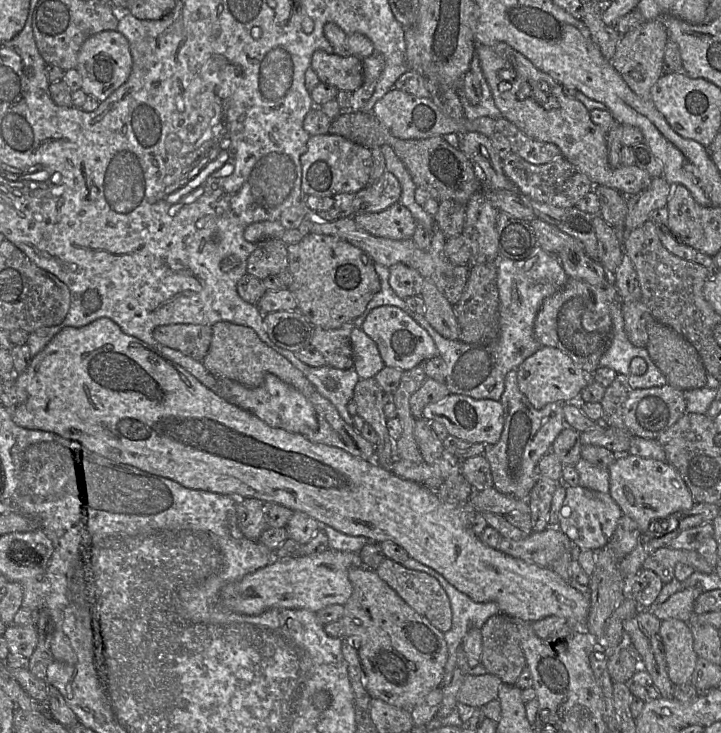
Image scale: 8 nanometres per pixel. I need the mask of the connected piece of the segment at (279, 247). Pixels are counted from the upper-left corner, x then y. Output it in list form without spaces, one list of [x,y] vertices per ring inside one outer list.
[[[268,238],[256,244],[256,249],[247,259],[247,273],[259,279],[274,274],[278,274],[288,267],[288,249],[287,245],[279,238]]]

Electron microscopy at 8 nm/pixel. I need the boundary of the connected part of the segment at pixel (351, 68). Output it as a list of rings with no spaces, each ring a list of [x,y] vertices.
[[[316,50],[311,58],[311,67],[321,82],[338,90],[353,92],[364,83],[362,60],[356,56],[341,57]]]

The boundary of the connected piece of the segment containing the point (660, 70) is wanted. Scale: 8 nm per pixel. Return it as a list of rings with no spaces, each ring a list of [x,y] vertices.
[[[650,20],[622,35],[617,43],[611,64],[641,99],[650,98],[651,87],[664,74],[664,52],[667,42],[668,34],[662,22]]]

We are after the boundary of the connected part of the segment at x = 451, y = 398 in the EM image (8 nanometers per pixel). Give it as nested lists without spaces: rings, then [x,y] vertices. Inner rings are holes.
[[[449,394],[443,400],[428,404],[423,410],[428,421],[442,423],[451,436],[469,443],[495,444],[499,441],[504,426],[504,410],[500,401],[474,399],[460,394]]]

